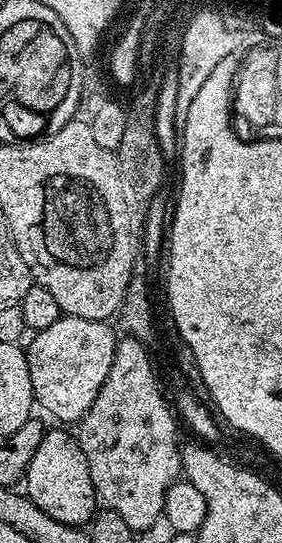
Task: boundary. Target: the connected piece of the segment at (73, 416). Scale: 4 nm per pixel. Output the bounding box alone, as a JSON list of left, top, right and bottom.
[26,316,118,423]

